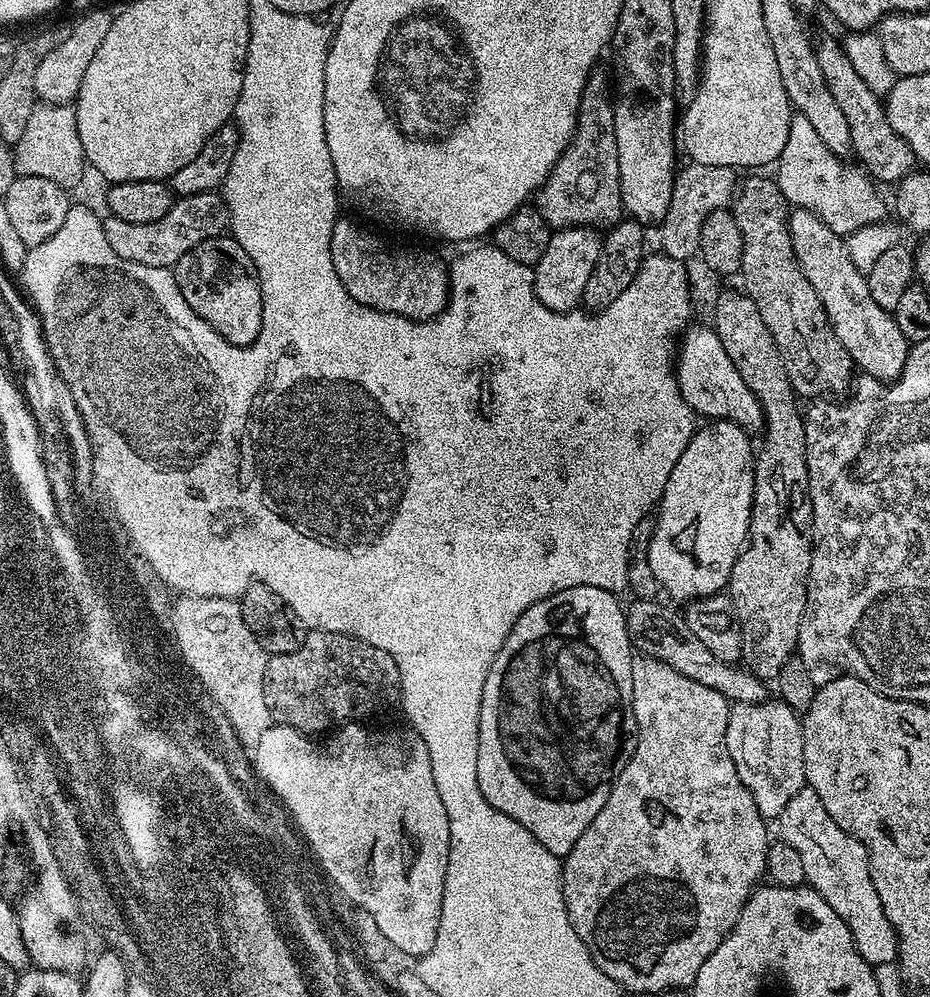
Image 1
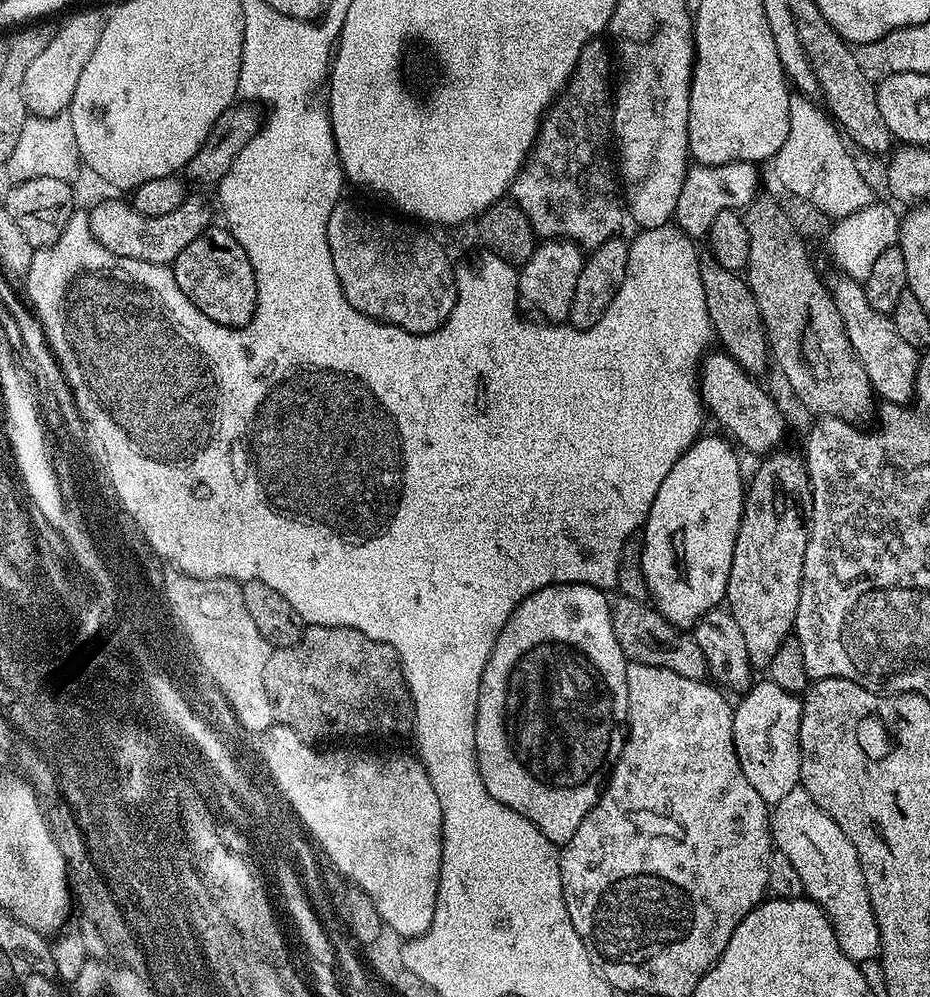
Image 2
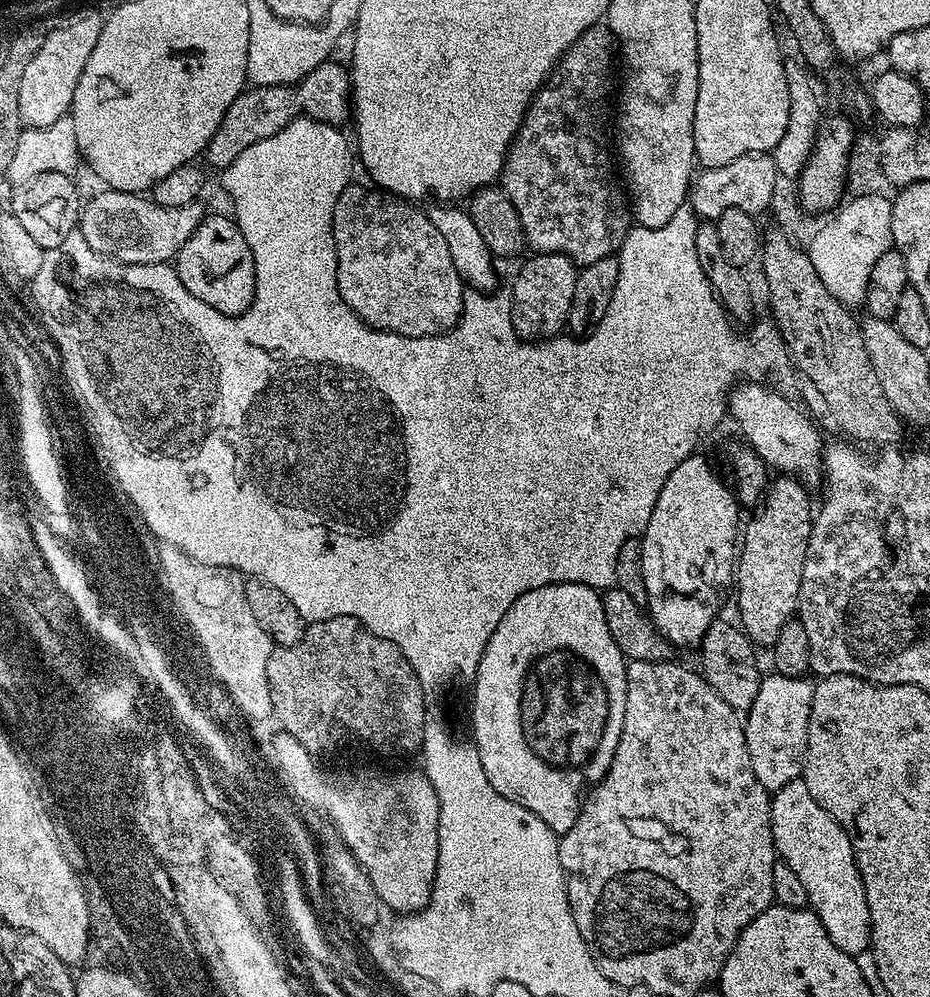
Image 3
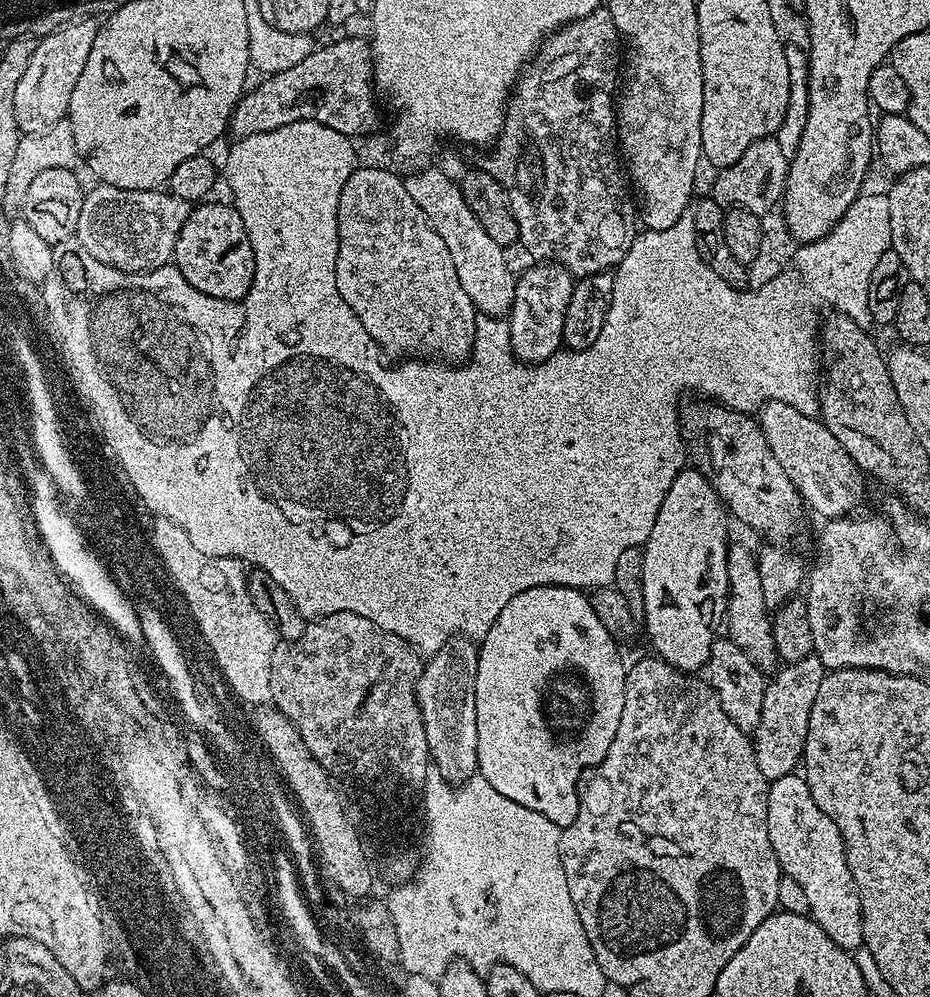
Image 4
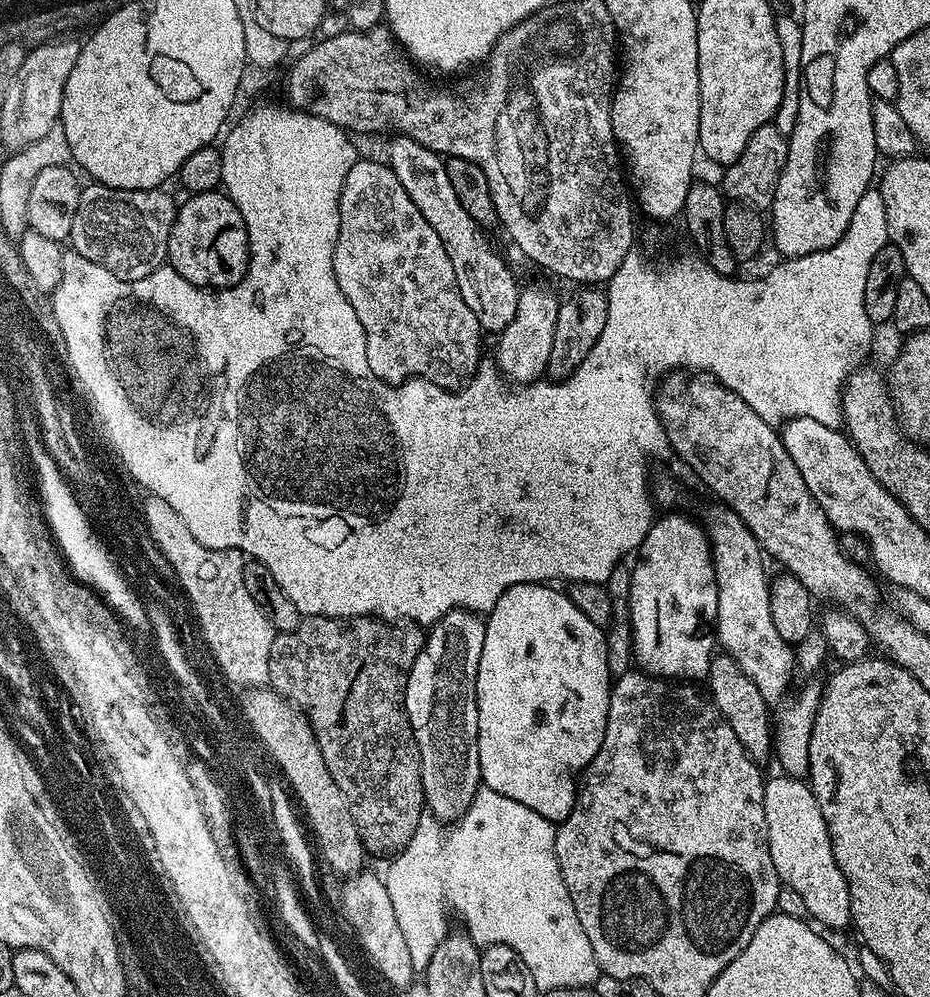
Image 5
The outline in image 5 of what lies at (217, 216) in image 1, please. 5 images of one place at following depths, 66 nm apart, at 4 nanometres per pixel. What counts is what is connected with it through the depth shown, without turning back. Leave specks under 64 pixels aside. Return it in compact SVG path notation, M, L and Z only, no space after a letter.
M95 182L89 185L81 191L78 214L74 214L71 251L123 280L146 278L165 267L177 201L172 201L164 190L122 190Z

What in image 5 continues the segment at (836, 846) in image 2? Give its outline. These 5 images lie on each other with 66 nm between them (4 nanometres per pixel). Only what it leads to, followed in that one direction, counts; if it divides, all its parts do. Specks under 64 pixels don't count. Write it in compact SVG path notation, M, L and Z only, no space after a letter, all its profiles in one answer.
M769 775L764 782L764 813L770 858L774 858L774 870L780 883L806 901L808 916L817 925L825 924L828 928L849 927L852 924L850 890L838 862L834 862L826 818L822 818L822 810L812 789L803 779L775 775Z

